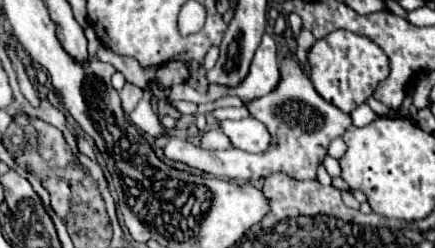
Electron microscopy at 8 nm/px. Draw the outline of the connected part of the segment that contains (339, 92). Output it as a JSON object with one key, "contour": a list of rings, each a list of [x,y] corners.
{"contour":[[[336,30],[326,38],[318,40],[308,52],[308,62],[312,66],[310,80],[316,92],[342,112],[352,112],[358,104],[366,102],[378,82],[386,80],[388,76],[386,54],[370,38],[358,36],[348,30]]]}

